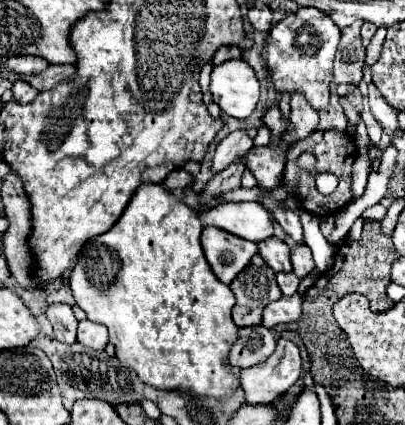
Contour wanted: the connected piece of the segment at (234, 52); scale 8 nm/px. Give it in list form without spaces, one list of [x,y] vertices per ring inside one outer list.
[[[225,45],[225,47],[219,47],[215,57],[213,57],[213,63],[223,63],[223,61],[229,61],[229,59],[239,59],[241,57],[241,49],[237,45]]]

